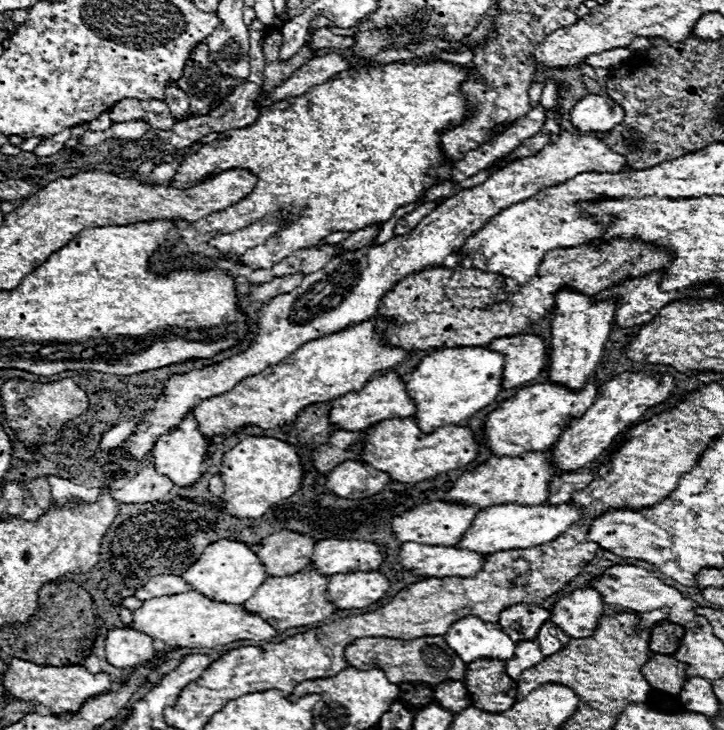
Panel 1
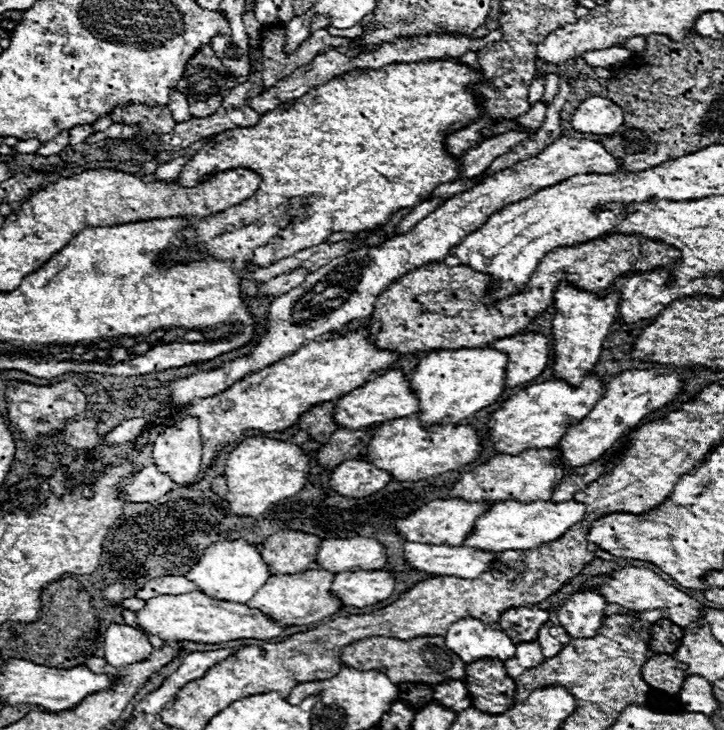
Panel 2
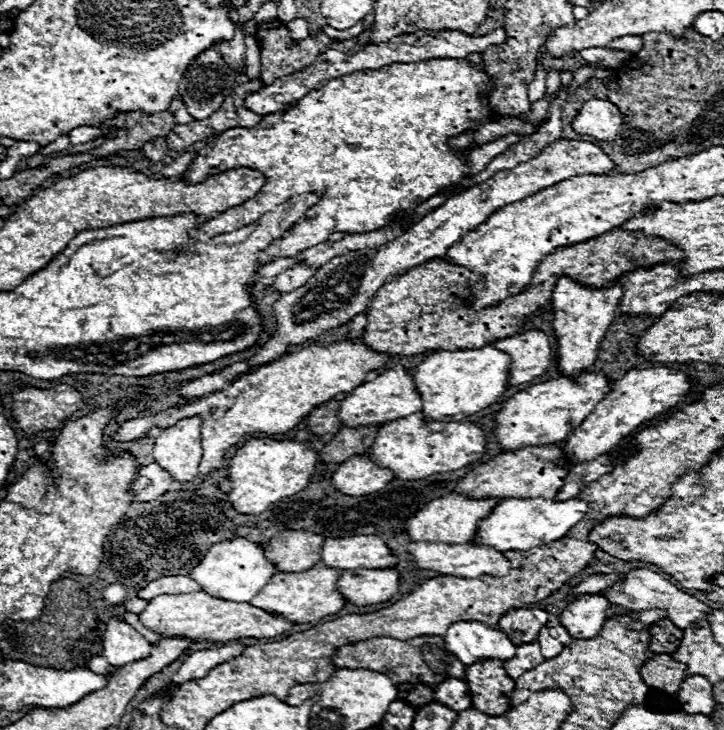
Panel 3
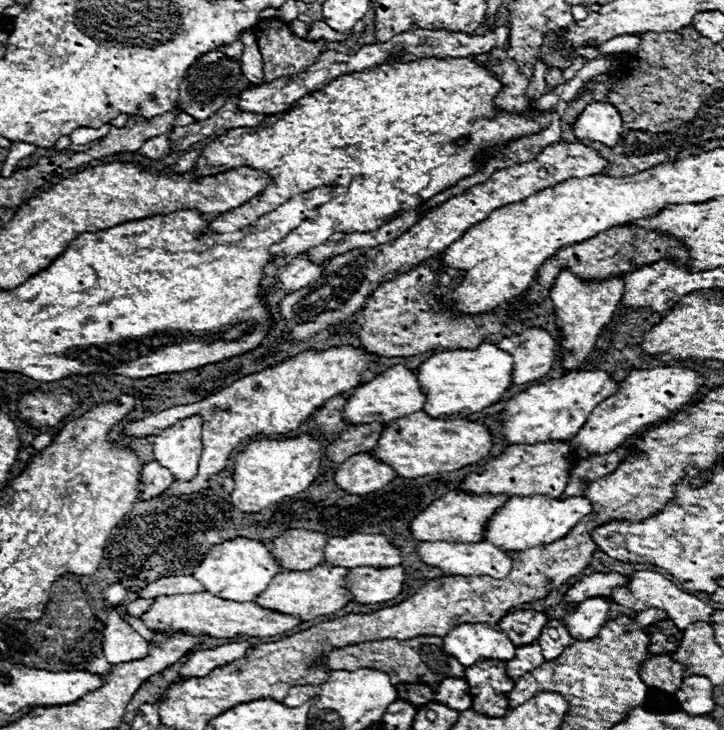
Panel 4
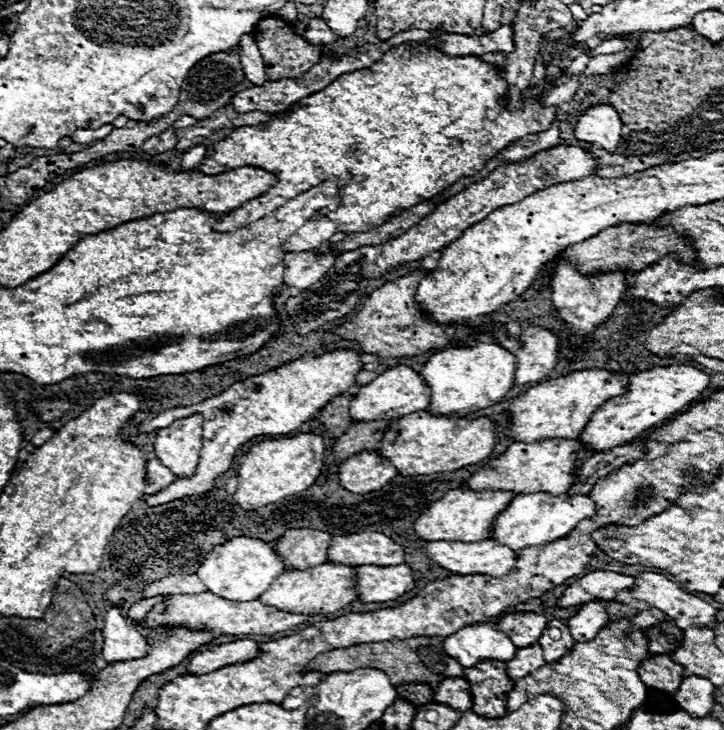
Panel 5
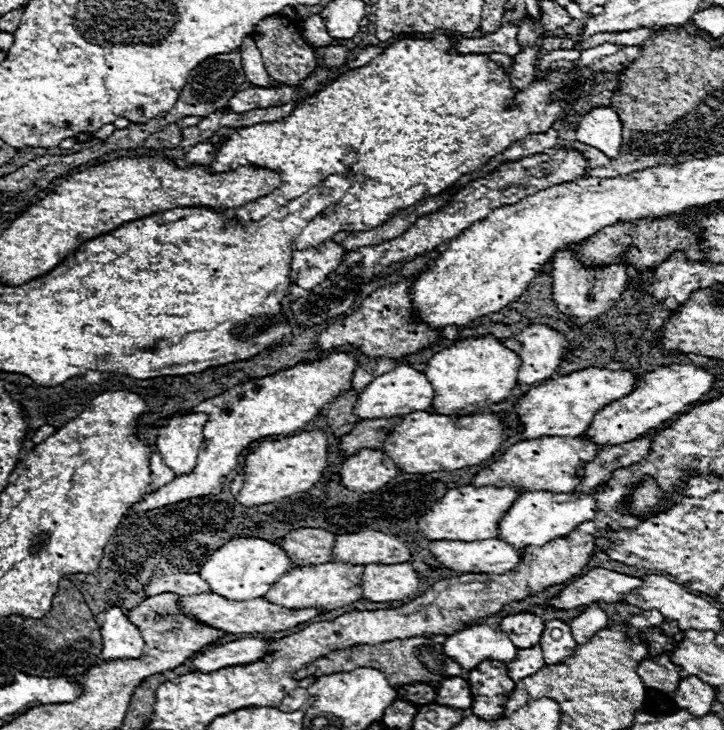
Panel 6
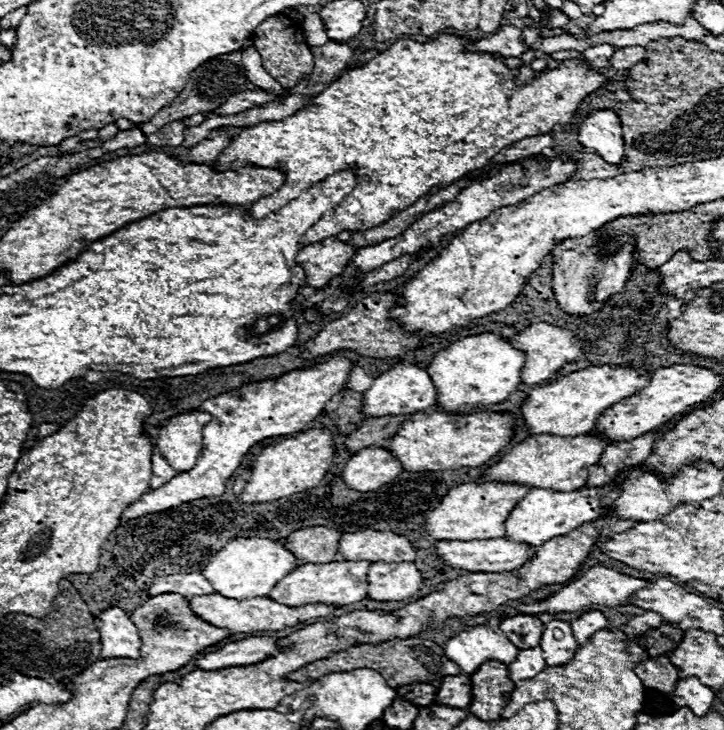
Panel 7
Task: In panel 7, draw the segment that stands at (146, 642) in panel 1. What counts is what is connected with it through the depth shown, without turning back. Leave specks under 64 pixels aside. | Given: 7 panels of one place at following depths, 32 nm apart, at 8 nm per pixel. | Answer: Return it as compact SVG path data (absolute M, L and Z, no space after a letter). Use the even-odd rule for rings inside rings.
M114 606L96 616L96 626L102 640L102 658L136 658L140 656L142 640L128 614Z

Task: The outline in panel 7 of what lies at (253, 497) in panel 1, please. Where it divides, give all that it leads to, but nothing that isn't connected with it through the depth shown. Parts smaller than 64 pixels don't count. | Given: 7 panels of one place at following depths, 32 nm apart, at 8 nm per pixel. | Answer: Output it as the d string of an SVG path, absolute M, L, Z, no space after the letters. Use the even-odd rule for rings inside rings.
M308 430L300 432L298 436L272 442L262 446L258 454L250 458L250 480L246 482L244 490L240 492L240 500L244 504L258 504L258 502L274 502L284 496L292 496L296 492L304 492L320 484L328 468L332 466L332 456L336 448L332 442L330 430Z

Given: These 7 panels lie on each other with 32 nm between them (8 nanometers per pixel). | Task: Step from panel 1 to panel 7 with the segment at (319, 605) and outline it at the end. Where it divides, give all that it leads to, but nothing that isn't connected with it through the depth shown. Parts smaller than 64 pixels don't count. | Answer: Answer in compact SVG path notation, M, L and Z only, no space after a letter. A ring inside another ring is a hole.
M328 562L328 564L304 564L284 576L268 594L268 598L284 606L304 606L304 604L326 604L326 606L346 606L366 598L366 570L370 564L348 564L348 562Z

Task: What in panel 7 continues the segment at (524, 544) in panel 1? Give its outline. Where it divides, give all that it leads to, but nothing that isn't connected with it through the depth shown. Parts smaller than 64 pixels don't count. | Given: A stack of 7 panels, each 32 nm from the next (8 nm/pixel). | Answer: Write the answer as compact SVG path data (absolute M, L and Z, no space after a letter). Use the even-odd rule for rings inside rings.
M604 484L600 488L588 488L588 490L574 490L574 492L550 492L550 490L530 490L524 500L520 500L512 508L512 516L506 518L504 538L512 542L524 542L532 546L542 546L544 542L566 536L574 528L578 528L584 522L596 520L604 510L600 508L600 496L608 494L612 490L610 484Z

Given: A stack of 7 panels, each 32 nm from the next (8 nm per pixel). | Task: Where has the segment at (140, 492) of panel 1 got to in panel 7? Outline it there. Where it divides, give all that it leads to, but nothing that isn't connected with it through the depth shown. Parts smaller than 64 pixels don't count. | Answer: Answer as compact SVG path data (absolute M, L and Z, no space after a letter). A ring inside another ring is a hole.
M154 454L152 456L152 482L150 482L150 490L156 490L156 488L164 486L174 476L176 476L176 472L166 464L166 460L160 454Z

